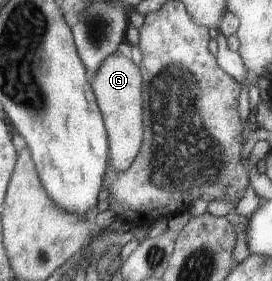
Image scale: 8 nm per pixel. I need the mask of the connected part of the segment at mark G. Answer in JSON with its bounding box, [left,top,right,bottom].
[90,51,143,171]

